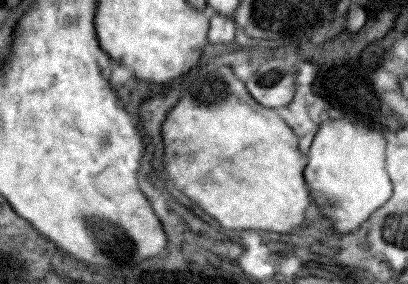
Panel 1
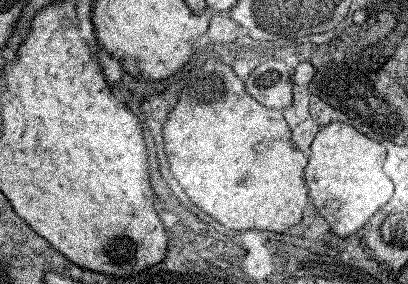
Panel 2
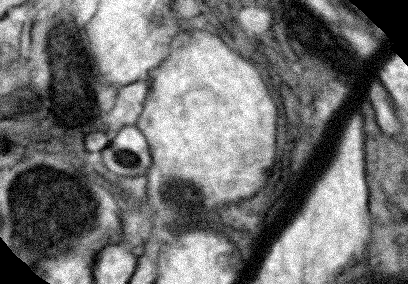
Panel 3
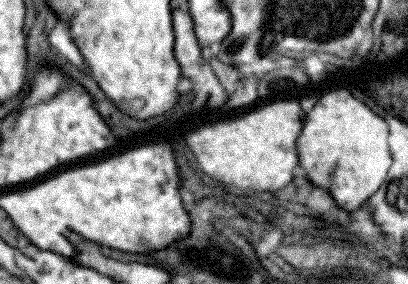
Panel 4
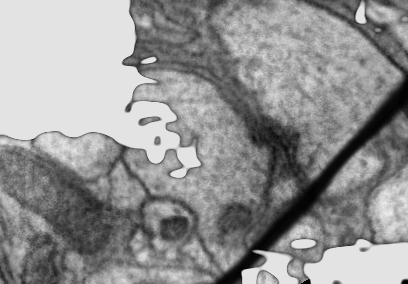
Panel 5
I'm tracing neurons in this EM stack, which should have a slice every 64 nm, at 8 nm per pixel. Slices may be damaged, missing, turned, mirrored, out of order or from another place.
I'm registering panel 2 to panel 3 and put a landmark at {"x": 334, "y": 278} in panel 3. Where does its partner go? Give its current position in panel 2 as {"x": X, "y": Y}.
{"x": 0, "y": 120}

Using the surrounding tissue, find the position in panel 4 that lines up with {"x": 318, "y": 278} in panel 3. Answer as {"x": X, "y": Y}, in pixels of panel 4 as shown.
{"x": 4, "y": 142}

